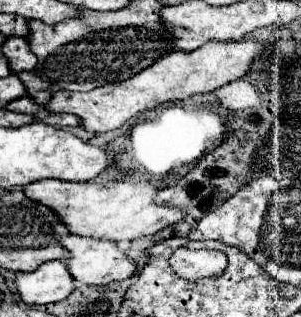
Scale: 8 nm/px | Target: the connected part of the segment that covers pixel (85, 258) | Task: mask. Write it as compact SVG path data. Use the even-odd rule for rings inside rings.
M62 237L58 241L70 255L66 267L72 279L88 285L106 285L134 275L136 265L112 241L90 241L86 237Z

